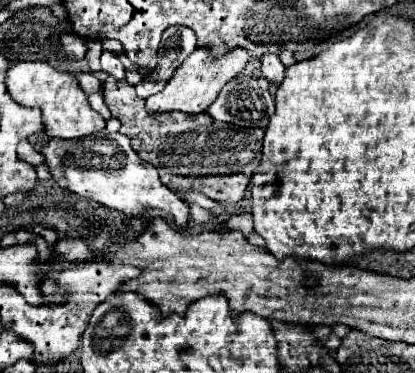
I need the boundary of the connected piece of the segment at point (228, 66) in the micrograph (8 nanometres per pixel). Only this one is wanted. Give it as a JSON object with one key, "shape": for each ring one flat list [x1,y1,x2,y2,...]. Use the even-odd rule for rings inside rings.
{"shape":[[196,48,184,64,174,72,174,76,166,82,164,90,160,94,154,94,146,100,148,112,186,112,186,114,202,114,214,104,218,98,218,92,224,88,224,84,238,76,238,72,246,66,248,52,244,48,238,48,230,54,226,54,220,60,214,60,206,48]]}

